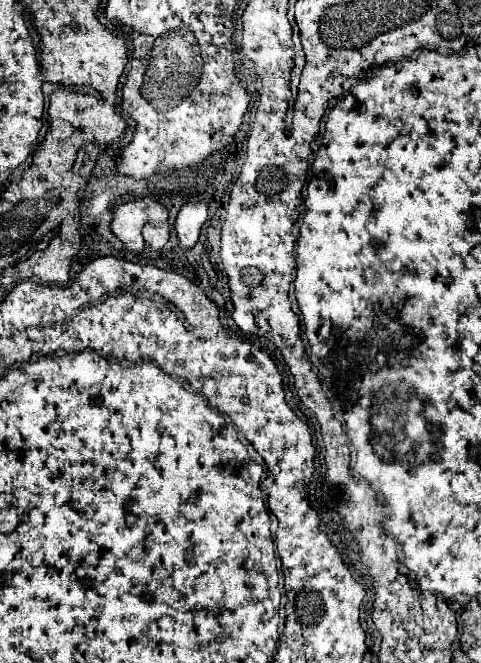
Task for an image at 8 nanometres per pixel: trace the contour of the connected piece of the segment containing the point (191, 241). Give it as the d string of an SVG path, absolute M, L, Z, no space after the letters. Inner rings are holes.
M187 203L181 207L177 221L175 221L175 231L177 231L179 245L183 249L191 249L197 243L205 221L207 221L207 205L205 203Z

